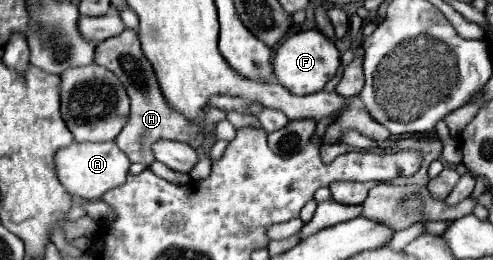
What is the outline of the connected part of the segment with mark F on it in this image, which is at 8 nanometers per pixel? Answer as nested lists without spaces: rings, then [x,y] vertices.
[[[300,30],[298,34],[288,36],[274,54],[274,72],[282,86],[286,86],[292,94],[304,96],[320,92],[326,82],[336,74],[340,66],[340,52],[330,38],[326,38],[320,30]]]

